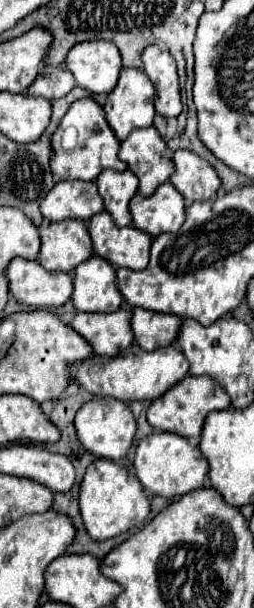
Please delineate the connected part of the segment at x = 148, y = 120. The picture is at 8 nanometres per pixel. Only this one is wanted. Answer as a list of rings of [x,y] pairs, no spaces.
[[[123,68],[119,84],[107,96],[103,106],[107,124],[119,140],[125,140],[133,128],[153,124],[155,88],[147,74],[137,68]]]

